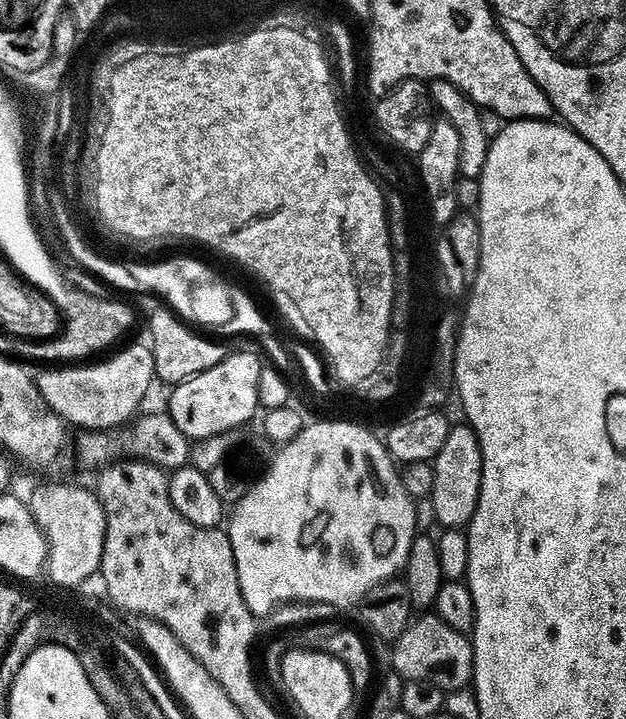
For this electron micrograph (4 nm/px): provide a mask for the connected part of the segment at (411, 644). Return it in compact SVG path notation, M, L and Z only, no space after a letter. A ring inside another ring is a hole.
M424 614L413 619L391 648L392 664L401 676L401 681L432 683L448 694L473 683L476 652L472 649L471 639L465 633L454 630L454 626L446 626L446 622L442 622L438 615Z

